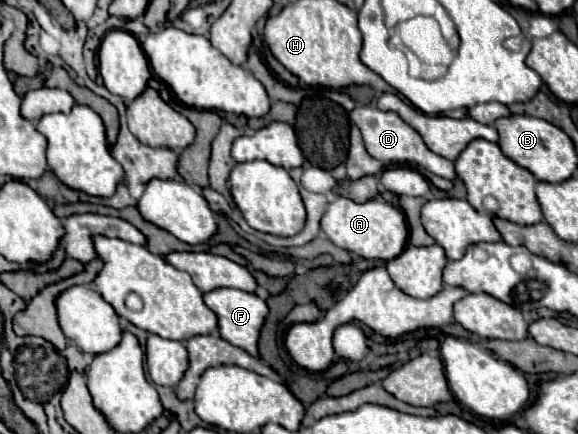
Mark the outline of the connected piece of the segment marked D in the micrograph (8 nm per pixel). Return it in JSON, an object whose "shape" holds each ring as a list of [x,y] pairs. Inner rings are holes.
{"shape":[[[357,106],[351,114],[351,120],[359,126],[361,134],[363,134],[363,140],[365,140],[365,148],[367,152],[377,158],[377,160],[383,160],[383,162],[411,162],[411,164],[417,164],[441,178],[447,178],[447,180],[455,180],[457,174],[455,174],[455,164],[443,156],[437,156],[433,154],[425,142],[421,140],[421,136],[407,124],[399,118],[399,114],[395,112],[383,112],[379,108],[371,108],[371,106]]]}

